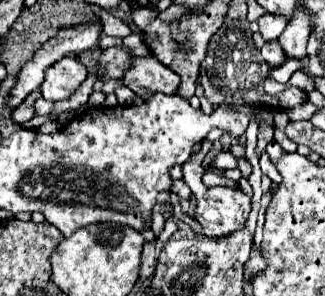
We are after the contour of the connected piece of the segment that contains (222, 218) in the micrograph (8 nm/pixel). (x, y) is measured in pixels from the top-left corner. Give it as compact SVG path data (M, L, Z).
M202 144L201 151L183 165L183 181L191 187L193 195L197 197L195 219L201 223L203 235L205 235L205 237L221 237L221 235L227 235L227 233L231 233L231 231L235 231L235 229L243 229L243 227L245 227L247 215L249 215L249 211L251 211L251 197L245 195L245 193L239 191L239 189L229 189L229 187L225 186L207 189L207 187L203 185L201 177L203 177L205 169L203 169L201 159L207 155L211 147L212 144Z

